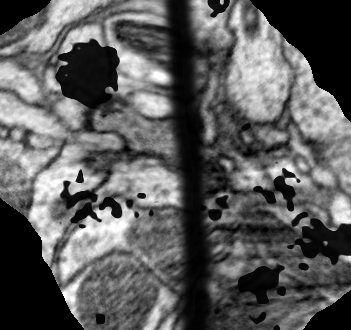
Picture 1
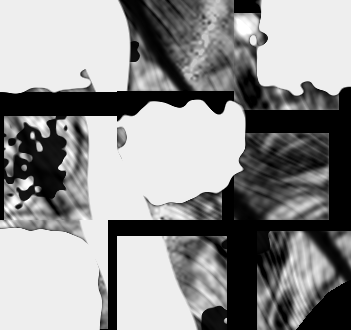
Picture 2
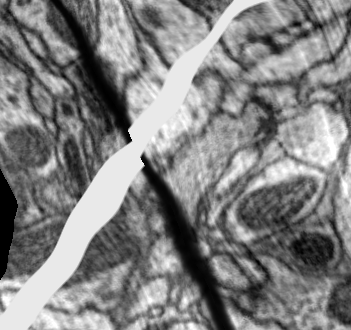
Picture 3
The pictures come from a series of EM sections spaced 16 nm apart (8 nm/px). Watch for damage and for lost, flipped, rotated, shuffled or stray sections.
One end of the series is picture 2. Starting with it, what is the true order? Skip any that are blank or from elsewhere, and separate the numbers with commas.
2, 1, 3

